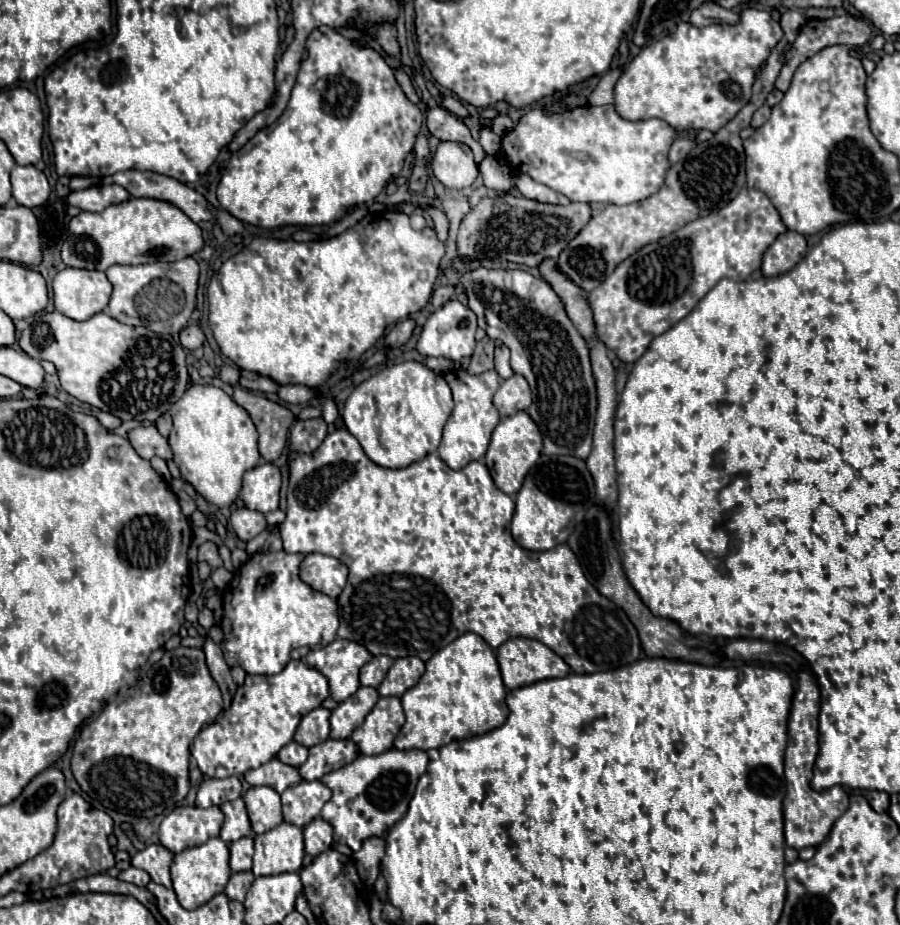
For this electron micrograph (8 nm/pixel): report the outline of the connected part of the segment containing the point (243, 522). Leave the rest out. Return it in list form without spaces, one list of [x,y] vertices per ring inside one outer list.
[[[236,509],[230,517],[230,525],[234,529],[234,533],[238,535],[238,539],[242,541],[250,541],[252,537],[260,535],[266,529],[266,519],[262,513],[258,511],[250,511],[250,509]]]

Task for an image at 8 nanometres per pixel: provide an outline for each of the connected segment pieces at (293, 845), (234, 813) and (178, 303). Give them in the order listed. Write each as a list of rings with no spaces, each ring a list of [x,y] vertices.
[[[284,821],[276,829],[256,835],[254,843],[256,843],[252,867],[254,877],[294,873],[302,867],[304,859],[302,827]]]
[[[238,797],[234,801],[226,801],[220,805],[222,813],[226,815],[222,831],[220,831],[220,839],[226,843],[232,843],[240,837],[254,837],[250,821],[248,821],[248,813],[244,807],[244,801]]]
[[[184,257],[172,263],[148,263],[148,265],[112,265],[106,277],[114,285],[112,299],[108,303],[110,317],[126,325],[144,325],[156,333],[178,333],[186,327],[196,302],[200,267],[194,257]]]

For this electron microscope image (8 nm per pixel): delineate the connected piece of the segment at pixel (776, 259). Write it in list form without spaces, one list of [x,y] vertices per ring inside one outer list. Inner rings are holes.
[[[786,231],[764,253],[762,275],[764,277],[778,277],[778,275],[790,271],[804,255],[806,255],[804,235],[794,233],[794,231]]]

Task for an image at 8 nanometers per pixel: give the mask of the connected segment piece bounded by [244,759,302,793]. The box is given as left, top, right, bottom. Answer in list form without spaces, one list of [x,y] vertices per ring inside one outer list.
[[[276,759],[260,765],[258,769],[246,771],[244,773],[244,779],[250,785],[266,785],[266,787],[276,789],[278,793],[282,793],[286,787],[296,785],[296,783],[302,781],[298,769],[294,769],[290,765],[284,765],[284,763],[276,761]]]

